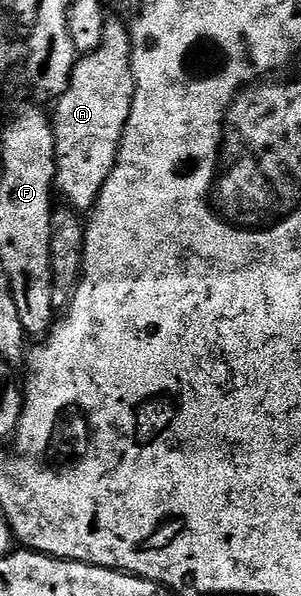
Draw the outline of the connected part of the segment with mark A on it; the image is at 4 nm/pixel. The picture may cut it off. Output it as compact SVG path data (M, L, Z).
M109 18L104 24L104 33L102 35L102 45L96 51L89 51L81 54L76 60L72 76L68 82L68 87L55 100L56 115L51 116L52 132L56 138L56 182L54 184L55 190L58 192L65 204L71 206L72 210L77 213L88 213L93 210L100 196L102 185L106 185L106 181L110 177L110 173L116 164L116 158L120 156L120 142L124 136L124 130L128 127L128 118L132 112L132 99L136 96L136 82L134 81L134 69L132 68L132 33L127 22L119 23L118 20Z

